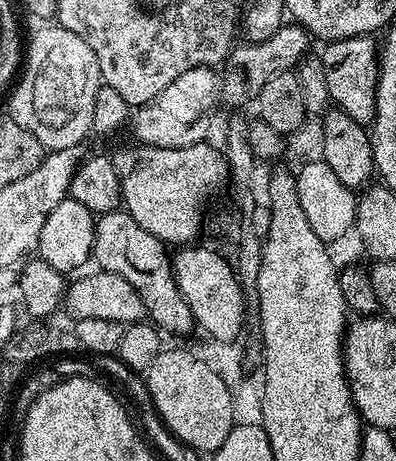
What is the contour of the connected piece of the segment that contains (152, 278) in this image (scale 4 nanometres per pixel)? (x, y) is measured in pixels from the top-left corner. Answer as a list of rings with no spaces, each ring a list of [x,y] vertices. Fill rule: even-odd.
[[[124,209],[108,211],[96,220],[92,253],[95,263],[97,259],[96,266],[130,283],[139,293],[153,326],[166,336],[189,335],[195,331],[193,314],[187,301],[183,301],[183,293],[179,293],[179,285],[173,276],[171,255],[165,251],[168,251],[166,244],[157,236],[147,233],[147,229],[143,229],[143,225],[139,225],[139,221],[135,221]]]

